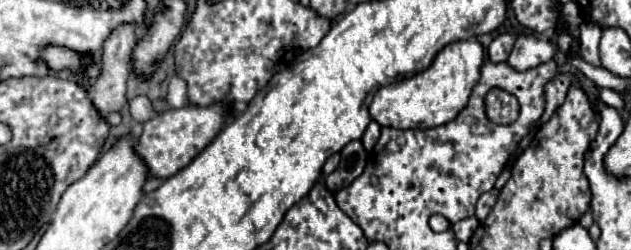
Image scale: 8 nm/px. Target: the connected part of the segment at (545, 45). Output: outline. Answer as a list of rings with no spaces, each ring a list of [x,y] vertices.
[[[519,36],[507,58],[507,64],[511,68],[523,72],[523,70],[531,70],[543,62],[549,62],[551,58],[553,58],[551,42],[543,42],[535,36]]]

